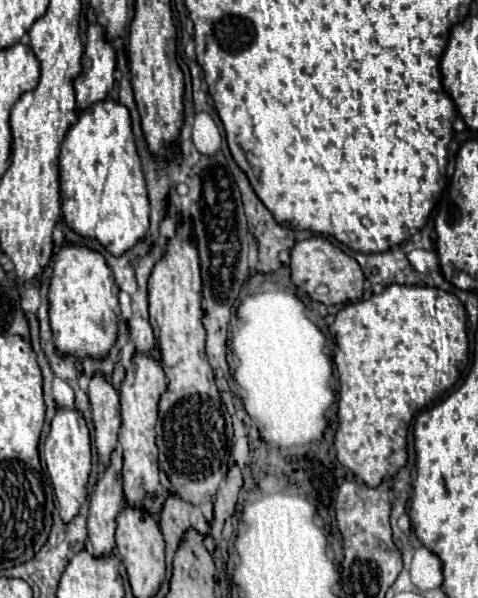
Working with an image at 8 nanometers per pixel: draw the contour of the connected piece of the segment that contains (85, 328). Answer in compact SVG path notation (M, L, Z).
M62 246L60 254L54 258L48 302L52 340L60 356L92 360L104 360L108 356L108 352L116 344L118 324L122 320L118 306L118 288L100 252L84 246Z

